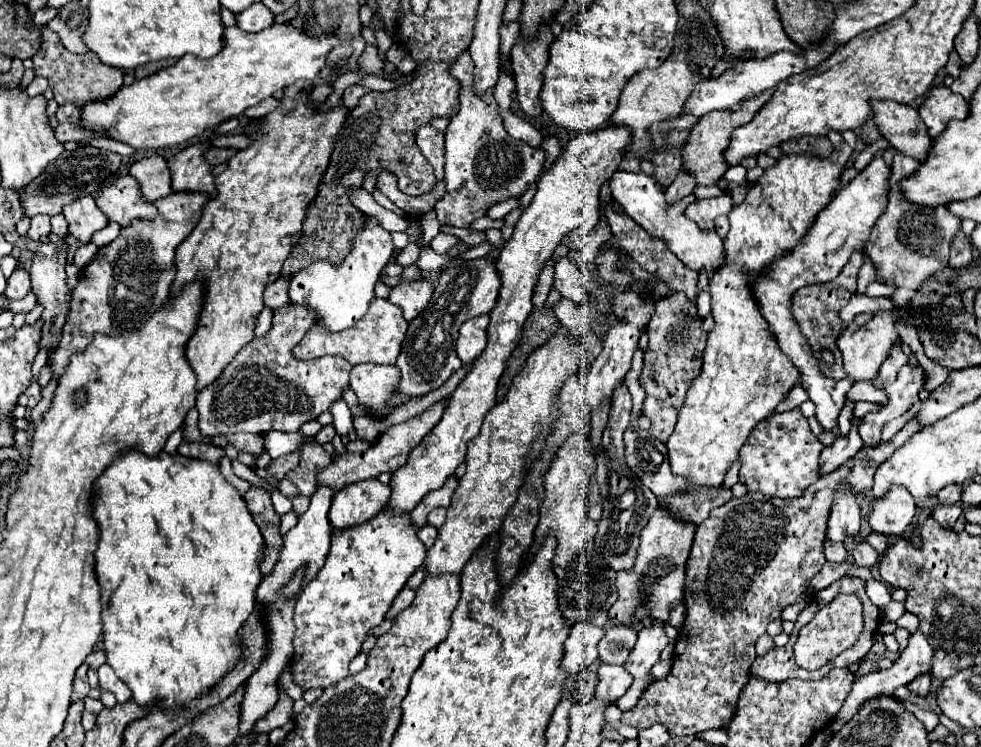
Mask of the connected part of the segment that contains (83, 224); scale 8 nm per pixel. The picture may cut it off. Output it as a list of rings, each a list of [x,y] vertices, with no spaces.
[[[90,195],[76,199],[64,207],[64,217],[68,221],[68,233],[80,243],[88,243],[94,231],[100,231],[108,225],[108,217],[96,207]]]

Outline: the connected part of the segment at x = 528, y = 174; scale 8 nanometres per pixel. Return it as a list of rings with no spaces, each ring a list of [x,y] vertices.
[[[464,51],[452,65],[452,75],[462,83],[460,111],[450,119],[446,129],[446,195],[436,203],[440,225],[468,227],[474,219],[508,197],[522,197],[526,187],[538,179],[544,165],[544,151],[532,149],[524,141],[508,141],[508,133],[498,115],[494,91],[476,95],[474,91],[474,61]]]

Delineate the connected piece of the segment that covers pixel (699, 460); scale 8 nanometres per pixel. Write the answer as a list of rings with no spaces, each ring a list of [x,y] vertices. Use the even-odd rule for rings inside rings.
[[[840,143],[828,157],[808,153],[782,155],[772,167],[764,169],[764,175],[748,189],[746,199],[728,213],[730,231],[724,239],[726,265],[710,279],[710,315],[714,317],[714,329],[708,333],[700,379],[694,379],[694,383],[690,385],[688,397],[678,415],[676,429],[666,443],[672,471],[688,477],[688,489],[720,487],[728,467],[738,457],[738,451],[746,443],[750,431],[756,427],[756,423],[774,413],[776,405],[786,397],[792,385],[798,383],[798,371],[794,371],[794,367],[790,367],[790,359],[786,361],[786,355],[778,351],[774,337],[770,335],[770,331],[766,331],[762,315],[758,315],[758,305],[750,295],[750,273],[762,271],[772,259],[784,255],[790,247],[800,243],[800,239],[810,229],[810,223],[814,223],[816,215],[830,203],[830,199],[842,187],[840,175],[846,169],[850,153],[852,147],[848,143]]]

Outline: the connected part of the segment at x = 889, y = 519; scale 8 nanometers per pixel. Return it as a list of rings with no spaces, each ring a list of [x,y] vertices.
[[[890,487],[880,499],[874,499],[868,523],[872,531],[882,535],[904,535],[916,517],[916,503],[904,487]]]

